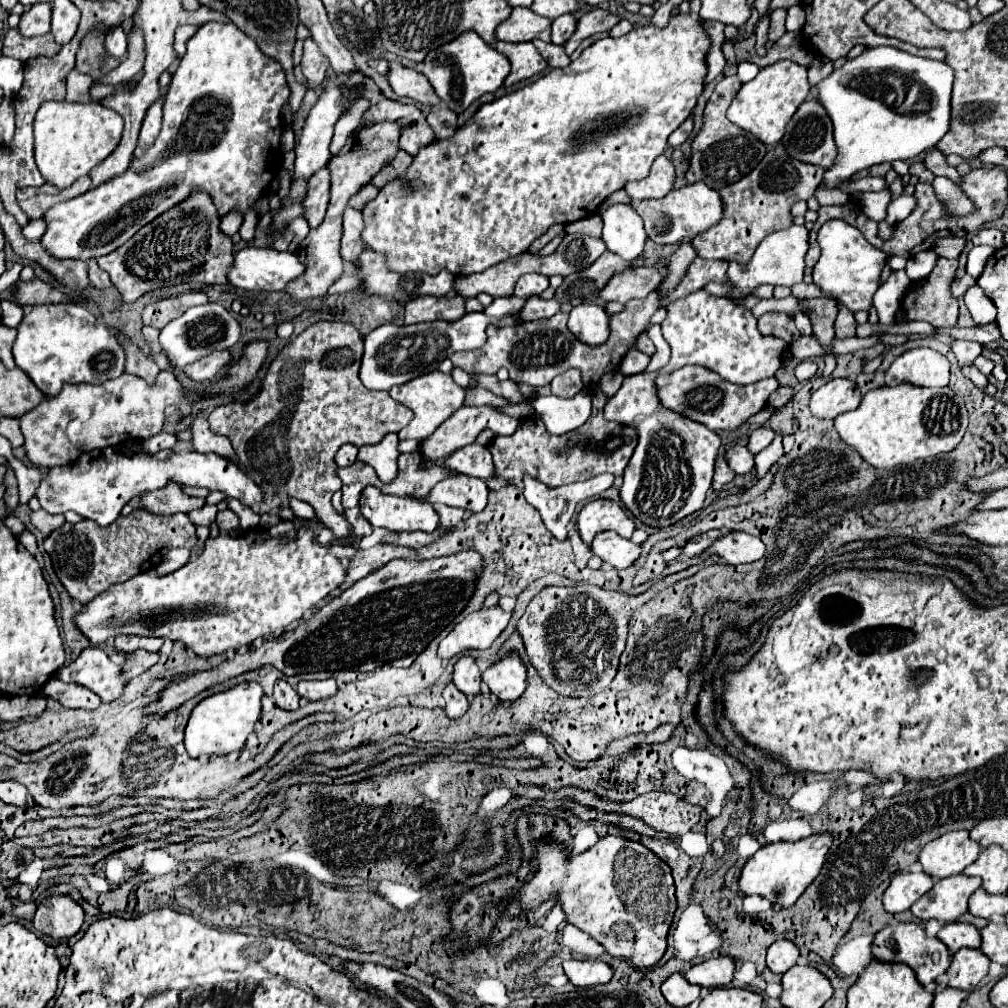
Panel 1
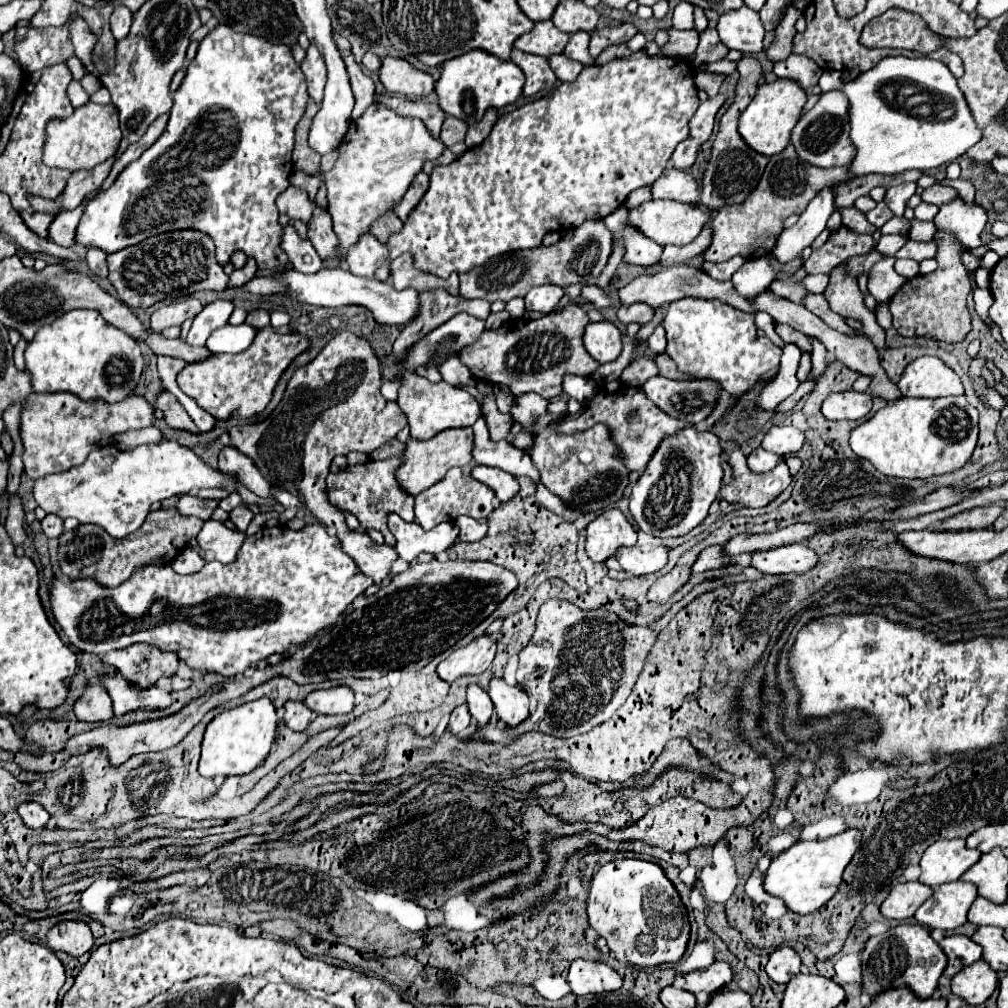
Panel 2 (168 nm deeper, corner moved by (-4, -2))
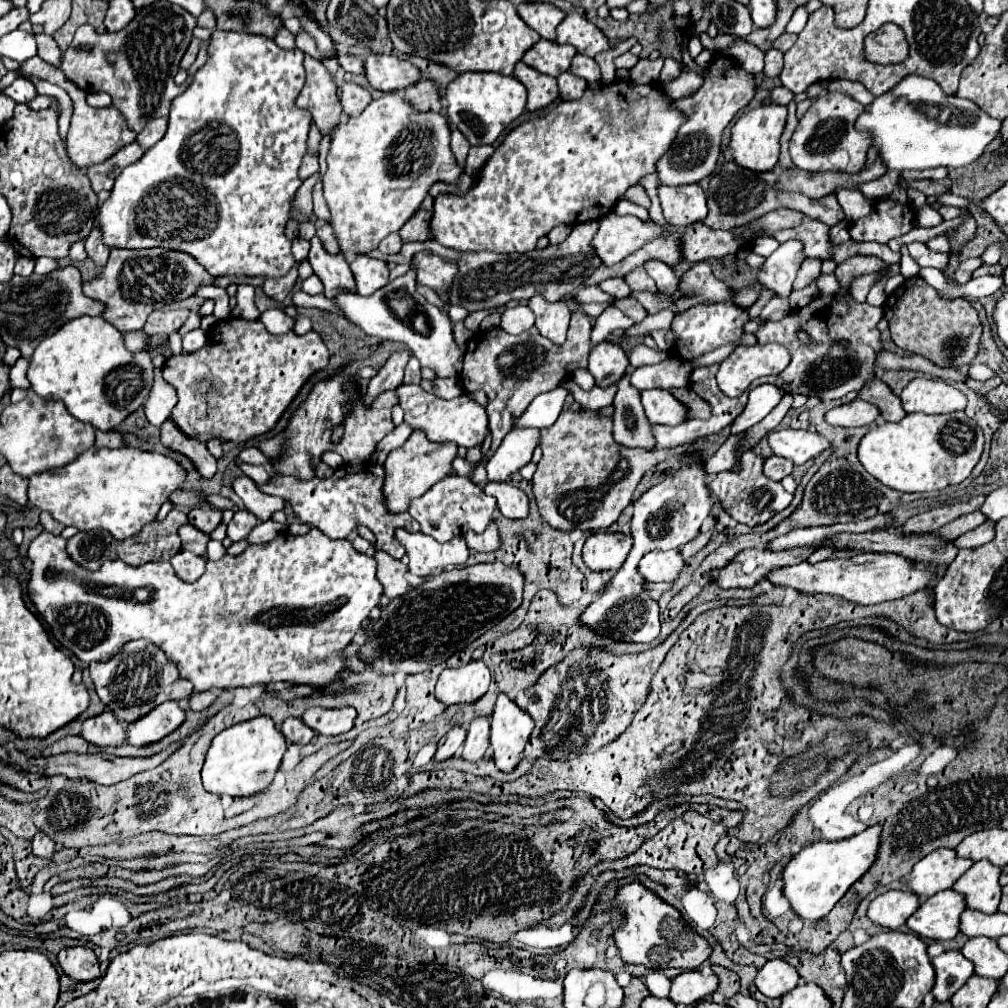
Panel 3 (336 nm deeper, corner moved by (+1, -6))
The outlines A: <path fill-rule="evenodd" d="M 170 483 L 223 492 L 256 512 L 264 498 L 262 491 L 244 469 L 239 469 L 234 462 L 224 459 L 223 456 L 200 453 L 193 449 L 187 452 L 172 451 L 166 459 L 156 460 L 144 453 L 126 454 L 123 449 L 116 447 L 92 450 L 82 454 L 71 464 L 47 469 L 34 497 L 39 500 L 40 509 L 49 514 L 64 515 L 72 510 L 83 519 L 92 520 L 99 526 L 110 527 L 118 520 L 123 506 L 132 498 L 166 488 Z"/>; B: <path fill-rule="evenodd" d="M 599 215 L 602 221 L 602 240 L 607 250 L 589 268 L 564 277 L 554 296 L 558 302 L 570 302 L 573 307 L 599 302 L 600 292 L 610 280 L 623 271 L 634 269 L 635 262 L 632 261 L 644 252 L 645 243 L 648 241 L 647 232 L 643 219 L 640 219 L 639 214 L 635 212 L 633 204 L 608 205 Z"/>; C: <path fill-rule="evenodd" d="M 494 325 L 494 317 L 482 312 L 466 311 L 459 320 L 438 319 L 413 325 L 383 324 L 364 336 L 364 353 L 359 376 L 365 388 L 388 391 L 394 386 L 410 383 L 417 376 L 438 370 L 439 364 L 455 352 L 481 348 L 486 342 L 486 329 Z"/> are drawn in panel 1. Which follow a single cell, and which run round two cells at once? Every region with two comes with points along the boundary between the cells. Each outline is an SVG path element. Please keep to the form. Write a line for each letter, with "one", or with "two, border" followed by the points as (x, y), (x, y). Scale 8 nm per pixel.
A: one
B: two, border (607, 250), (619, 255), (631, 261)
C: one

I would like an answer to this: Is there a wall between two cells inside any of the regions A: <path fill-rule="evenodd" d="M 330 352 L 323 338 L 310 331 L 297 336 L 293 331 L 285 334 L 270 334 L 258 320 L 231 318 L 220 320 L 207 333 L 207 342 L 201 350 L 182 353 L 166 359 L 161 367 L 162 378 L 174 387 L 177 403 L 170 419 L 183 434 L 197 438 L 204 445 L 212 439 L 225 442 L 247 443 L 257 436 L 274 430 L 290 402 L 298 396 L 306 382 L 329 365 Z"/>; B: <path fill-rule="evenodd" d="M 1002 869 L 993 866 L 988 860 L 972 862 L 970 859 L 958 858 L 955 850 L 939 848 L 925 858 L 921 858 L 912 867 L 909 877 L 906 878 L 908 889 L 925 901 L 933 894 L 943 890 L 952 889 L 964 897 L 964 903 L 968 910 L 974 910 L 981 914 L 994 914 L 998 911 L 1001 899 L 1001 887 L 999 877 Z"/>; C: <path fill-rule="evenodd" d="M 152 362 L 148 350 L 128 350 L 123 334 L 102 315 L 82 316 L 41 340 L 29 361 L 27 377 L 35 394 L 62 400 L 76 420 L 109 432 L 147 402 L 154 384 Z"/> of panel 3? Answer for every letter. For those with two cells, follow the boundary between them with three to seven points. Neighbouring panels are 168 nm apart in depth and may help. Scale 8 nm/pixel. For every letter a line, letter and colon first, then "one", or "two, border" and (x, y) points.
A: one
B: two, border (975, 863), (951, 886), (952, 888)
C: one

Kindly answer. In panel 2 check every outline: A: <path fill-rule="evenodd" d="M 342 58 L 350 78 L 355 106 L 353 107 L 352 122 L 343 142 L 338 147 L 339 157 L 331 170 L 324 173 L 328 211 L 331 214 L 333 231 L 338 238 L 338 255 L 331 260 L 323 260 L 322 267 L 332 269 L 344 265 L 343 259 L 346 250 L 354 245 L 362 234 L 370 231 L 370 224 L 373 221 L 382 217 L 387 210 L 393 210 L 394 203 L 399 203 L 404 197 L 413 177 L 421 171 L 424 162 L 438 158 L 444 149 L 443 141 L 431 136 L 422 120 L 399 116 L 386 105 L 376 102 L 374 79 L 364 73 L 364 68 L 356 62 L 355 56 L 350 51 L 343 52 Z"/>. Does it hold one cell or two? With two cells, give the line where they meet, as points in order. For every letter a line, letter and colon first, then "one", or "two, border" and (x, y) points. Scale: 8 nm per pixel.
A: two, border (375, 101), (359, 117), (352, 119)

